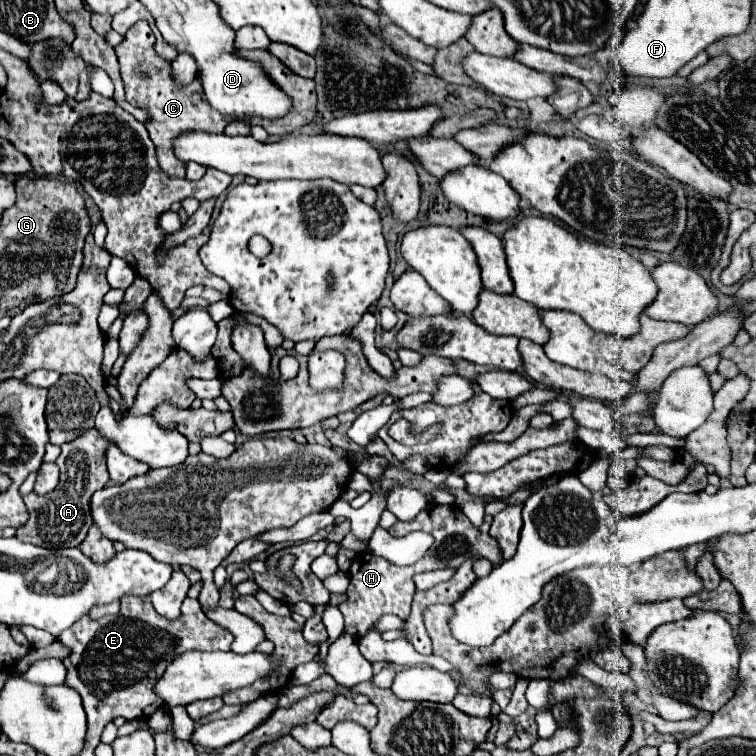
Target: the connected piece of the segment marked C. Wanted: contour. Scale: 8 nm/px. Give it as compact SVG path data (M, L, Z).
M142 19L128 29L128 33L124 35L124 41L116 47L116 57L120 61L120 73L122 73L122 81L126 87L128 103L136 105L140 109L146 109L152 117L146 123L146 129L150 133L152 143L156 145L156 155L158 155L160 167L164 171L168 171L170 175L184 177L186 165L180 163L180 159L176 159L172 155L172 139L176 139L176 135L180 135L180 131L188 131L188 129L222 133L230 121L228 121L228 117L218 113L206 101L202 83L198 77L184 87L172 79L172 65L170 65L170 61L156 55L154 43L156 43L156 37L154 37L148 21Z

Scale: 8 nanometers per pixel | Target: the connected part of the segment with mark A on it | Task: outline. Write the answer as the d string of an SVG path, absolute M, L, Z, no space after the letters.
M96 427L84 431L74 441L62 445L62 453L56 459L56 465L60 467L60 483L58 483L56 491L52 491L52 493L48 493L44 497L32 497L34 499L32 503L28 503L28 497L26 497L26 507L28 507L30 519L28 519L28 523L24 523L16 531L16 537L20 541L32 543L32 545L38 545L38 547L46 547L46 549L62 549L62 547L80 547L82 545L88 529L92 527L90 497L94 495L94 491L106 487L106 483L110 481L110 475L108 475L108 469L106 469L106 451L108 451L110 445L114 445L114 441L100 435L100 431Z

